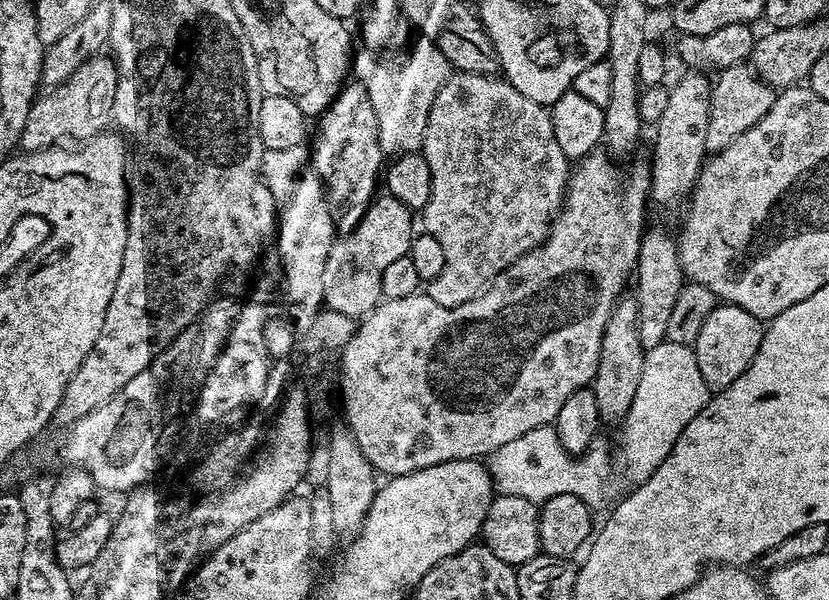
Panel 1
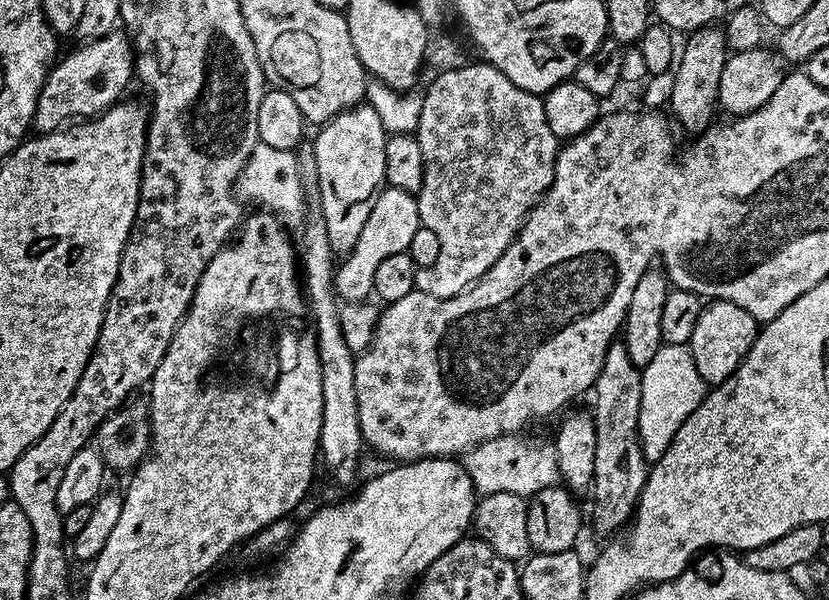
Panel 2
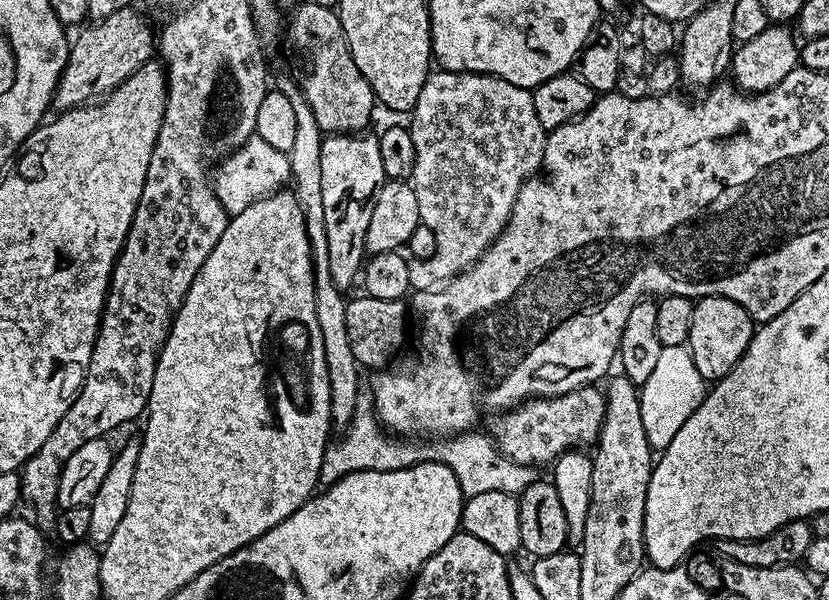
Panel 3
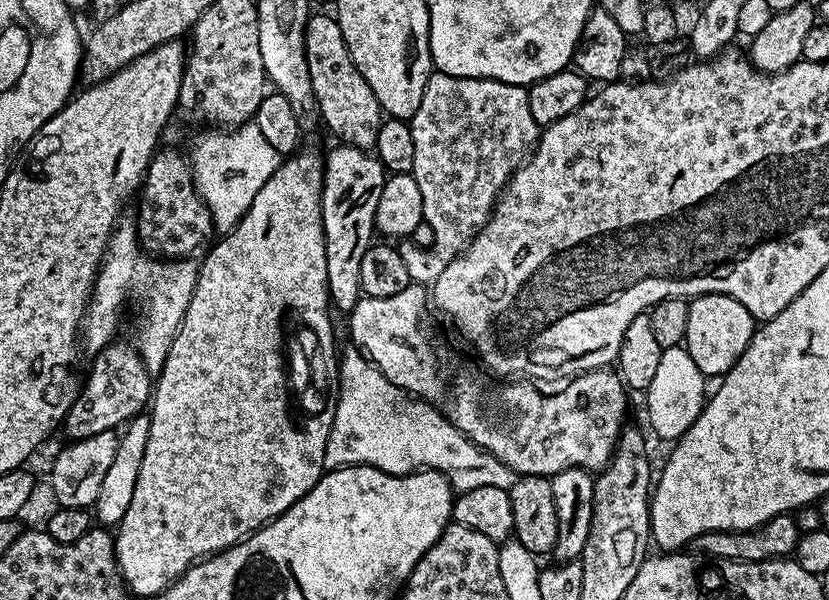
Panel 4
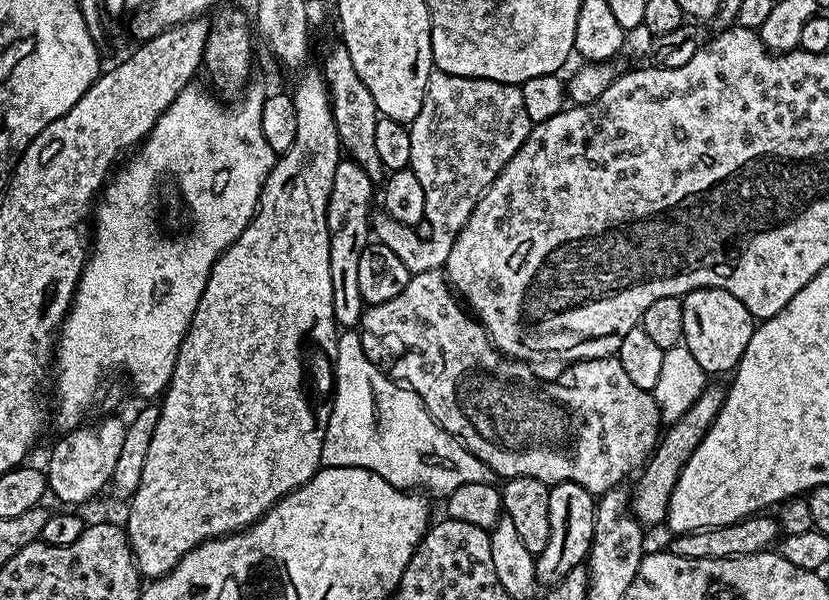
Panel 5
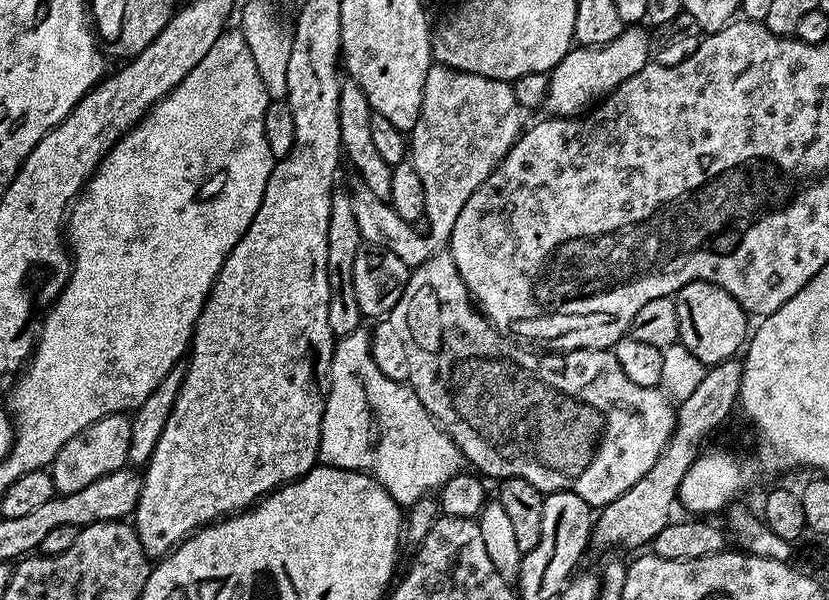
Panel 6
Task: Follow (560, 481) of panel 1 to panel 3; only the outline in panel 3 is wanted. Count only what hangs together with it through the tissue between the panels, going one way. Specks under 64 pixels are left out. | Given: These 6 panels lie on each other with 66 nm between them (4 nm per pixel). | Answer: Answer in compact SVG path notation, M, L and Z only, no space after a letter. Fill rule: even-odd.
M666 346L658 354L658 362L654 366L650 378L639 389L642 422L646 426L648 445L653 450L663 450L670 446L674 434L682 430L686 418L698 410L704 401L706 381L698 374L698 366L694 366L692 349L687 346ZM368 394L358 396L352 420L339 434L340 440L333 439L324 449L320 478L325 485L364 468L389 472L423 464L426 460L450 466L465 497L486 494L486 490L519 494L538 479L537 469L533 465L514 462L511 456L496 447L491 435L484 433L483 436L480 430L469 430L447 438L428 438L425 444L419 444L421 441L416 438L401 438L382 427L376 418L371 395Z

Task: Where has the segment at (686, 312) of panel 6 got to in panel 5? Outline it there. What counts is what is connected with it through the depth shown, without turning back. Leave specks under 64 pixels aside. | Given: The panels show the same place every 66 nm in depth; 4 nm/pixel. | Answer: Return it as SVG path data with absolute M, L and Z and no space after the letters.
M699 288L682 298L682 344L690 350L690 354L694 354L698 366L702 366L706 374L731 373L750 342L753 327L754 317L750 310L746 310L734 294L726 294L726 290Z

